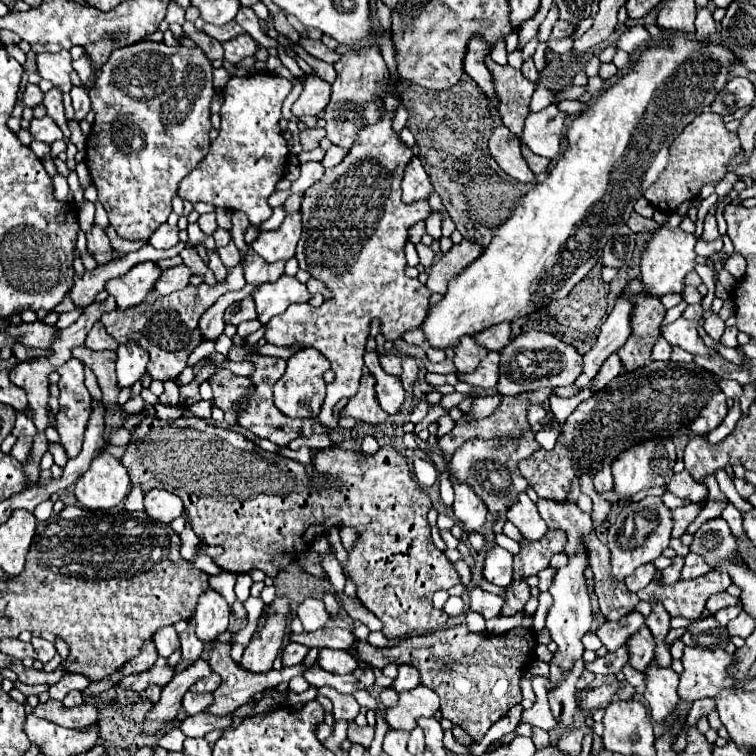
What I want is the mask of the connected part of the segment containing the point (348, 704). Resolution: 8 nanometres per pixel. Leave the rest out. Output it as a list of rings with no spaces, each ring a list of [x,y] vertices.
[[[319,688],[319,694],[327,696],[333,702],[333,718],[335,720],[355,720],[359,714],[359,704],[353,696],[339,694],[333,688]]]

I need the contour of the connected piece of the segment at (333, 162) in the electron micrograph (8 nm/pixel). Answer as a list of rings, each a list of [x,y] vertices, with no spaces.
[[[331,146],[329,150],[327,150],[327,154],[325,154],[325,158],[321,160],[321,164],[325,166],[325,168],[331,168],[331,166],[337,166],[343,158],[345,158],[345,154],[347,154],[347,150],[343,150],[343,148],[337,148],[337,146]]]

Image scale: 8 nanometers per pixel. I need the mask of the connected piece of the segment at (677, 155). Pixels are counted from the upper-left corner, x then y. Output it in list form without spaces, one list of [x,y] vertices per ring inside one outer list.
[[[705,112],[699,114],[669,146],[669,162],[661,172],[661,178],[645,190],[645,198],[665,214],[671,214],[681,202],[695,200],[703,184],[717,184],[727,174],[727,162],[737,154],[739,140],[735,132],[725,128],[723,116]]]

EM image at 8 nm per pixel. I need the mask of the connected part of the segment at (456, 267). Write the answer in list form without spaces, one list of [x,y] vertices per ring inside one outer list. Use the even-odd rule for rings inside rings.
[[[469,240],[455,244],[447,254],[443,254],[439,260],[435,260],[431,274],[429,274],[429,290],[445,294],[447,282],[453,278],[453,274],[459,274],[481,252],[483,252],[481,244],[475,244],[475,242],[469,242]]]

